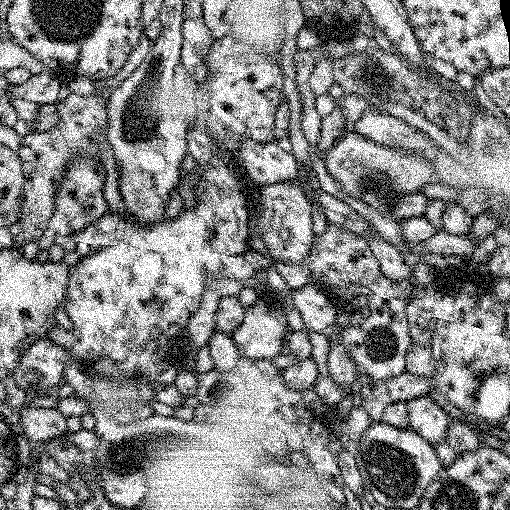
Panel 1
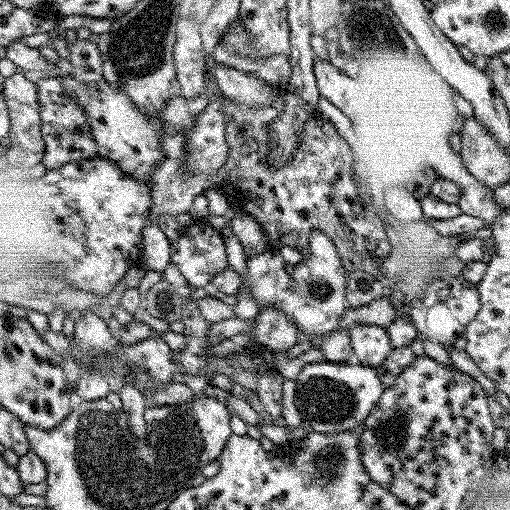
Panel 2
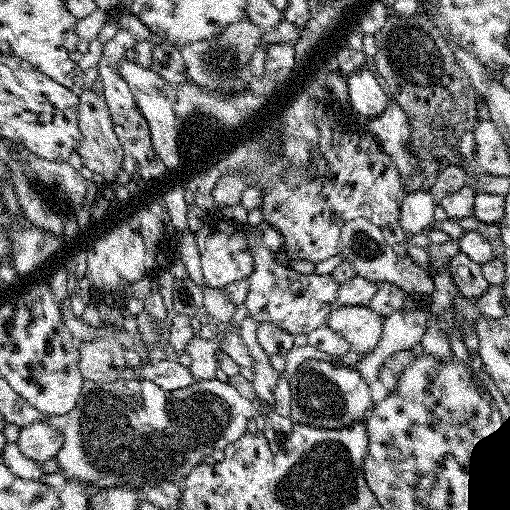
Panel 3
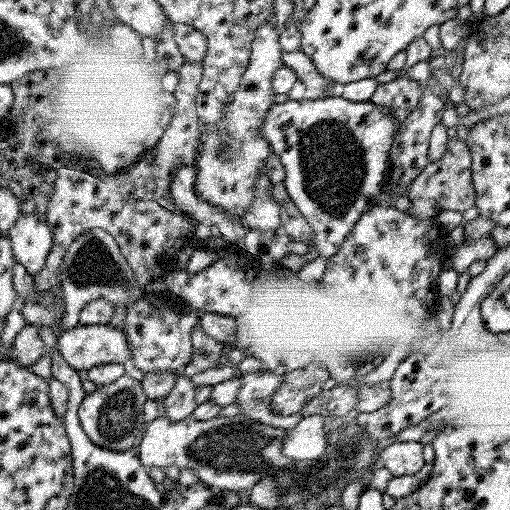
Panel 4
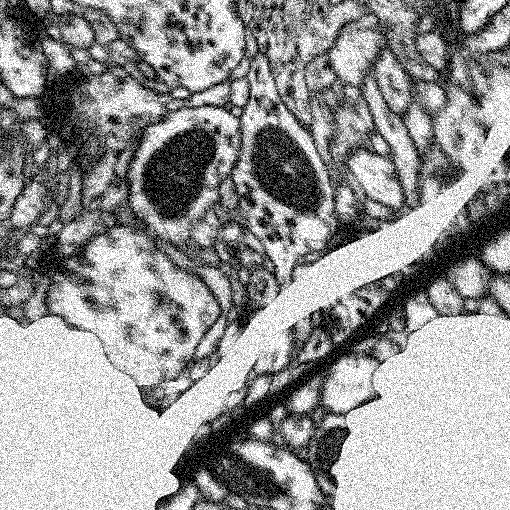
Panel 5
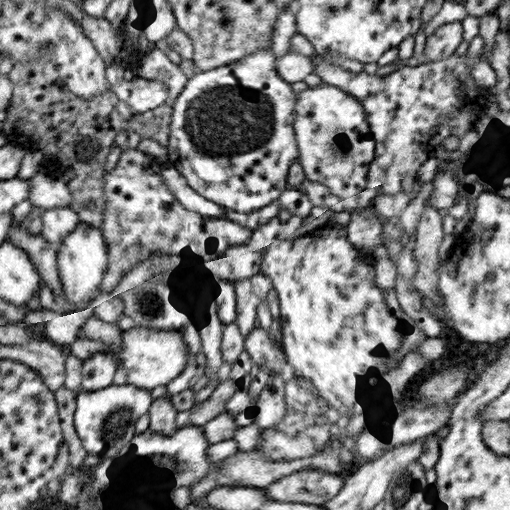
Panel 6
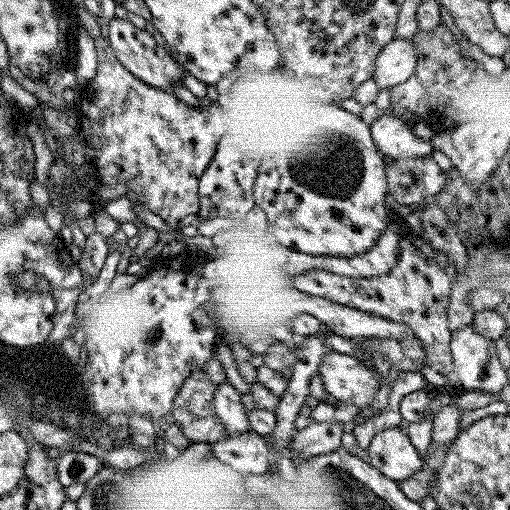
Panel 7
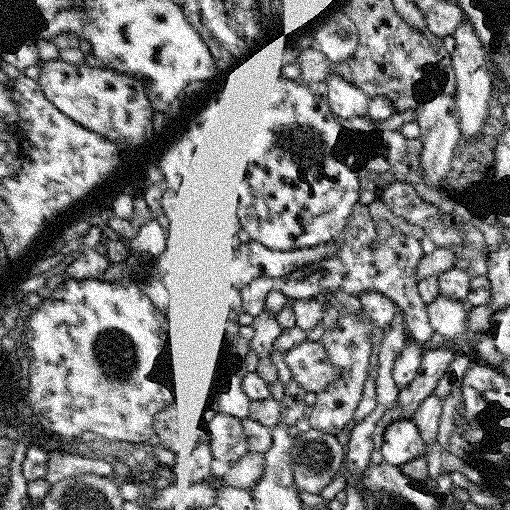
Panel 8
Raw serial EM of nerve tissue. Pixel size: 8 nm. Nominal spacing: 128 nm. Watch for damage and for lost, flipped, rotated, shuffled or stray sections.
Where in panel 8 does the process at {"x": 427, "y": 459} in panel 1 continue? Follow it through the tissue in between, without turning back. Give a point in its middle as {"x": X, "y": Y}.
{"x": 402, "y": 442}

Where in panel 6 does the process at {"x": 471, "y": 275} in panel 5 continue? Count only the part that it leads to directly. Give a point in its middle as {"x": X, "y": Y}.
{"x": 46, "y": 193}

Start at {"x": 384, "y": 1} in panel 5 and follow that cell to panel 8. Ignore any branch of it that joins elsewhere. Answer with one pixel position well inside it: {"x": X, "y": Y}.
{"x": 441, "y": 18}

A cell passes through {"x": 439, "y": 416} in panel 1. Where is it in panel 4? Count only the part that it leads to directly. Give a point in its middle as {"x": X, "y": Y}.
{"x": 84, "y": 346}

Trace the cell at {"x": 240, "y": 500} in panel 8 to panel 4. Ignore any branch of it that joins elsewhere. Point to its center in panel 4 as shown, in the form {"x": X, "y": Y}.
{"x": 305, "y": 442}

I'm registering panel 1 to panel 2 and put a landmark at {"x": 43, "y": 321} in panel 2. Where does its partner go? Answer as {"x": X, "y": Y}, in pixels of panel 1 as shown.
{"x": 100, "y": 425}

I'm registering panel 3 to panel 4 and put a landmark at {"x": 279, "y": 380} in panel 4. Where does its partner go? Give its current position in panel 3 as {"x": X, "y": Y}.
{"x": 180, "y": 347}

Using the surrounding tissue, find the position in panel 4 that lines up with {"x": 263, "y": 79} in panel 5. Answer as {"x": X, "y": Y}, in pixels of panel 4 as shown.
{"x": 263, "y": 67}

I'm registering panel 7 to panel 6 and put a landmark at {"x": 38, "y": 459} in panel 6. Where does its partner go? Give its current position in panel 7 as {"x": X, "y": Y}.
{"x": 456, "y": 505}

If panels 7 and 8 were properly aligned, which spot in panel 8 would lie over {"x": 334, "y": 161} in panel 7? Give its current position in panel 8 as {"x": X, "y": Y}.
{"x": 304, "y": 141}

